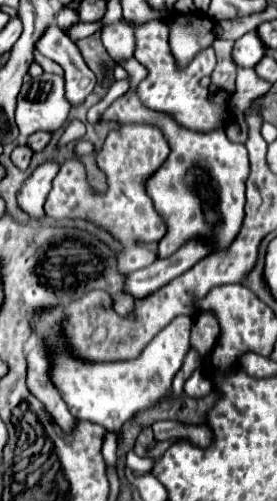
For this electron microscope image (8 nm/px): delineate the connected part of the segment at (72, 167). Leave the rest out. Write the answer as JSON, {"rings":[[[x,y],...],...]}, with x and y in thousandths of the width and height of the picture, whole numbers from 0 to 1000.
{"rings":[[[444,248],[422,263],[394,263],[365,303],[350,307],[350,327],[386,347],[394,379],[372,391],[343,391],[307,359],[307,335],[285,319],[242,319],[213,347],[191,359],[191,375],[162,403],[162,427],[191,435],[321,435],[365,451],[379,451],[415,475],[430,475],[451,491],[451,503],[430,515],[437,543],[466,547],[480,539],[523,535],[552,523],[552,503],[495,491],[502,483],[574,483],[596,467],[596,447],[552,415],[545,395],[523,387],[516,359],[560,343],[610,307],[603,279],[588,267],[523,248]]]}

